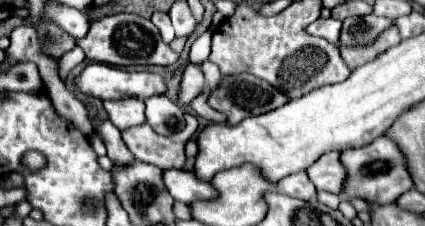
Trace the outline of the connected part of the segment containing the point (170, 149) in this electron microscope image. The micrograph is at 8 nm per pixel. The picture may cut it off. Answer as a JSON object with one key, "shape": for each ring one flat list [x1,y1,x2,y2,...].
{"shape":[[187,117,187,127,179,135,163,137,151,131,147,123,129,127,123,131,123,141,133,153,135,159,157,165,161,169,181,169,185,165,185,153,183,147,187,139,195,133,197,129,197,119]]}

